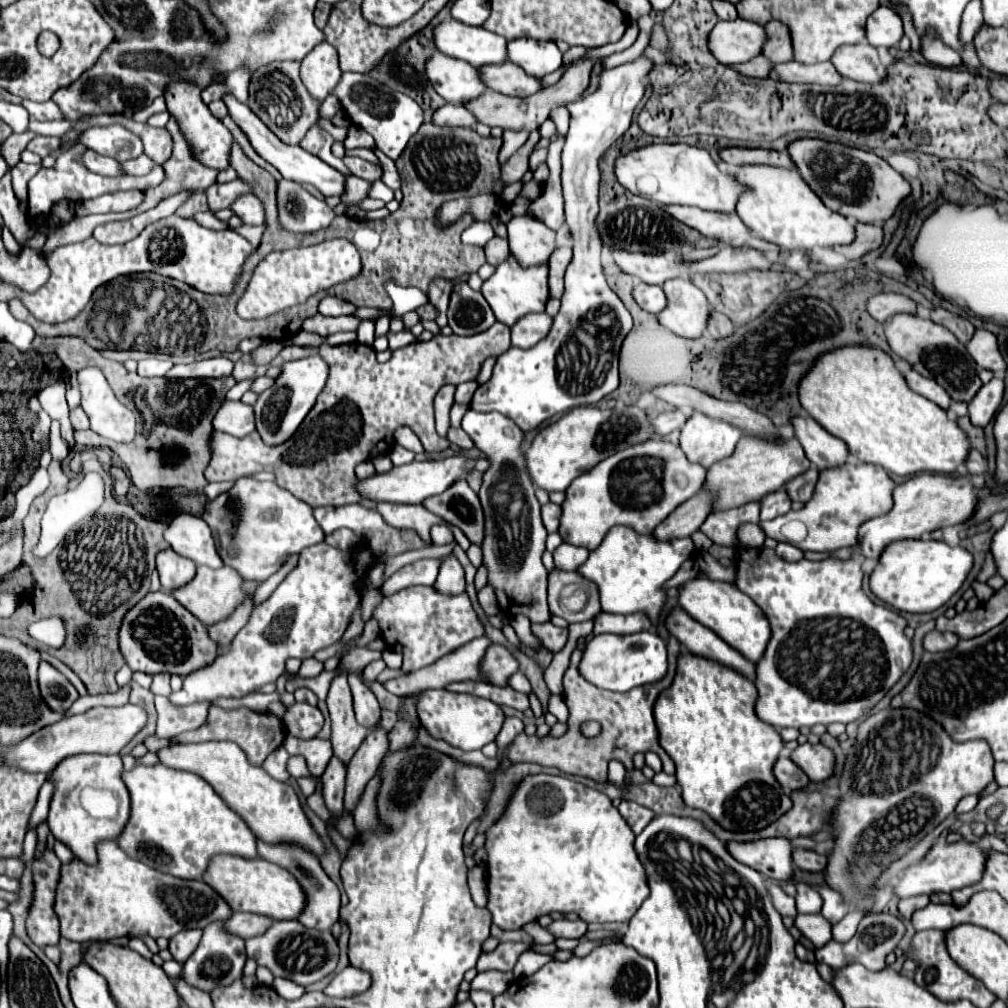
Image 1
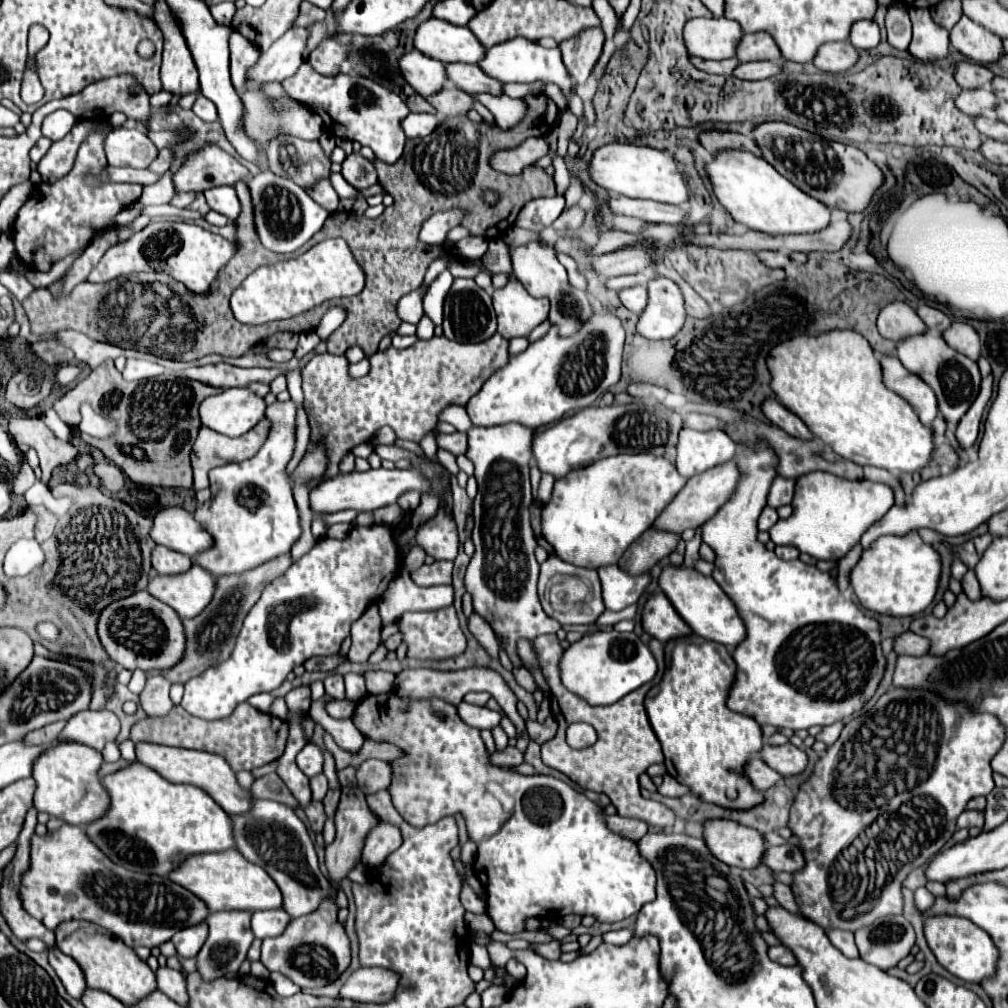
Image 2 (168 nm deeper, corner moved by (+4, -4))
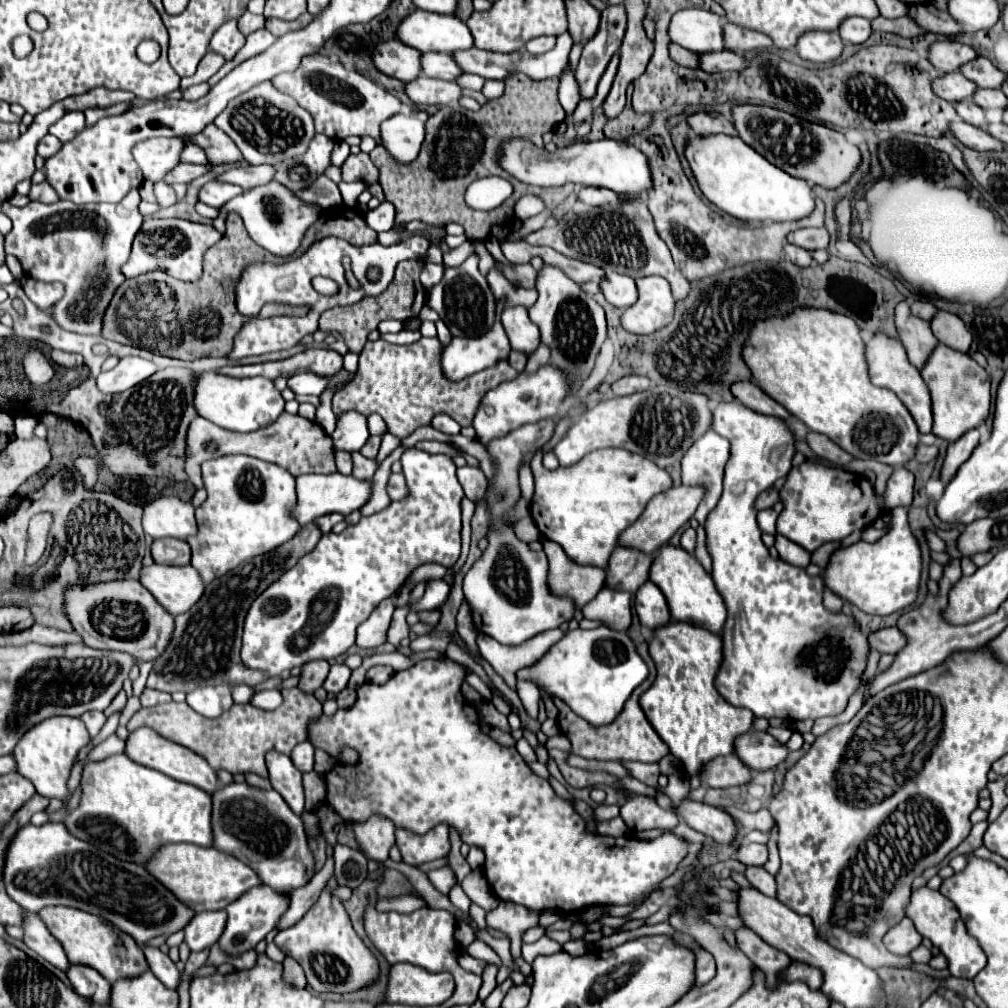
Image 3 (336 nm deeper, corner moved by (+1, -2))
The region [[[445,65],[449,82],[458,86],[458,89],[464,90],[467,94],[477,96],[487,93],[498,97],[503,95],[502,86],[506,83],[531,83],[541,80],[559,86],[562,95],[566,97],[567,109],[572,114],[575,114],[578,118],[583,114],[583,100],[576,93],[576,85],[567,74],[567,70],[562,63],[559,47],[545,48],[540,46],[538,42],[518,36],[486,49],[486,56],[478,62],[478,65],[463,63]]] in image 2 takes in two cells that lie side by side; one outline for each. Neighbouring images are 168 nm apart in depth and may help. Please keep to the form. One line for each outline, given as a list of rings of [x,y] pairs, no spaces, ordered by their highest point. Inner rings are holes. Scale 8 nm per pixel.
[[[518,36],[486,49],[486,56],[482,61],[478,62],[478,66],[482,67],[486,74],[498,79],[503,84],[509,82],[531,83],[537,80],[553,83],[559,86],[562,95],[566,97],[567,109],[578,118],[583,114],[583,100],[576,93],[576,85],[567,74],[567,70],[562,63],[559,47],[545,48],[540,46],[538,42]]]
[[[453,63],[445,65],[449,82],[467,94],[477,96],[487,93],[495,97],[503,95],[503,82],[486,74],[485,70],[482,70],[482,67],[477,64]]]

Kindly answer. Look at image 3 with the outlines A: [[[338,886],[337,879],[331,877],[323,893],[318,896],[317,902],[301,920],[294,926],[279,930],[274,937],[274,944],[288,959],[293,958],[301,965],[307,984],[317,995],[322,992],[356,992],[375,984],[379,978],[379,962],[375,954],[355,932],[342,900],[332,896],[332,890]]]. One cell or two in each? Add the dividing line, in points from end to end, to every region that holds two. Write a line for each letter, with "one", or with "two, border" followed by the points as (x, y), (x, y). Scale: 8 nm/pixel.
A: one

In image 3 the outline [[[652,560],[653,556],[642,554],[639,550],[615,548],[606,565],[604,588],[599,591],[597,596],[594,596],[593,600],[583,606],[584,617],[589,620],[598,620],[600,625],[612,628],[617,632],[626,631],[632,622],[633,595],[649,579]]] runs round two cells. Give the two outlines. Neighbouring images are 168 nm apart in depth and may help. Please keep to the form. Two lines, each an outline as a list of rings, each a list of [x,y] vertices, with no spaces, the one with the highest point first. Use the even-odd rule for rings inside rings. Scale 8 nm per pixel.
[[[615,548],[606,565],[605,588],[635,595],[637,589],[649,579],[653,556],[631,548]]]
[[[604,587],[582,611],[585,618],[598,620],[600,625],[622,632],[630,627],[632,607],[632,593]]]

